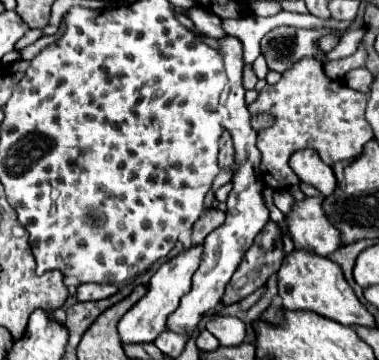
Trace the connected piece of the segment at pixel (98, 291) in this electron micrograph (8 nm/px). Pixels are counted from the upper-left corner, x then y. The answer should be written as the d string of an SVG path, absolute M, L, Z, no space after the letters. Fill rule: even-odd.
M82 284L78 288L78 300L88 302L88 300L104 300L112 294L116 294L118 288L112 284Z

